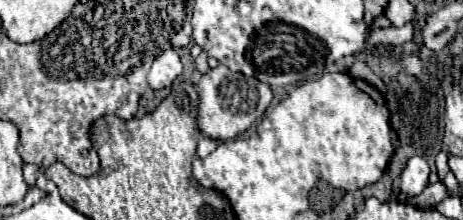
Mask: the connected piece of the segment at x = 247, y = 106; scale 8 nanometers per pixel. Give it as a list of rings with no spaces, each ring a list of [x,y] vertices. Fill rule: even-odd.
[[[219,65],[211,69],[209,73],[201,75],[201,81],[197,83],[201,91],[201,101],[199,101],[199,115],[197,115],[197,125],[201,135],[217,139],[217,141],[227,141],[235,139],[243,131],[247,131],[267,109],[267,105],[273,99],[271,87],[257,81],[255,77],[245,77],[243,73],[233,73],[229,67]]]

